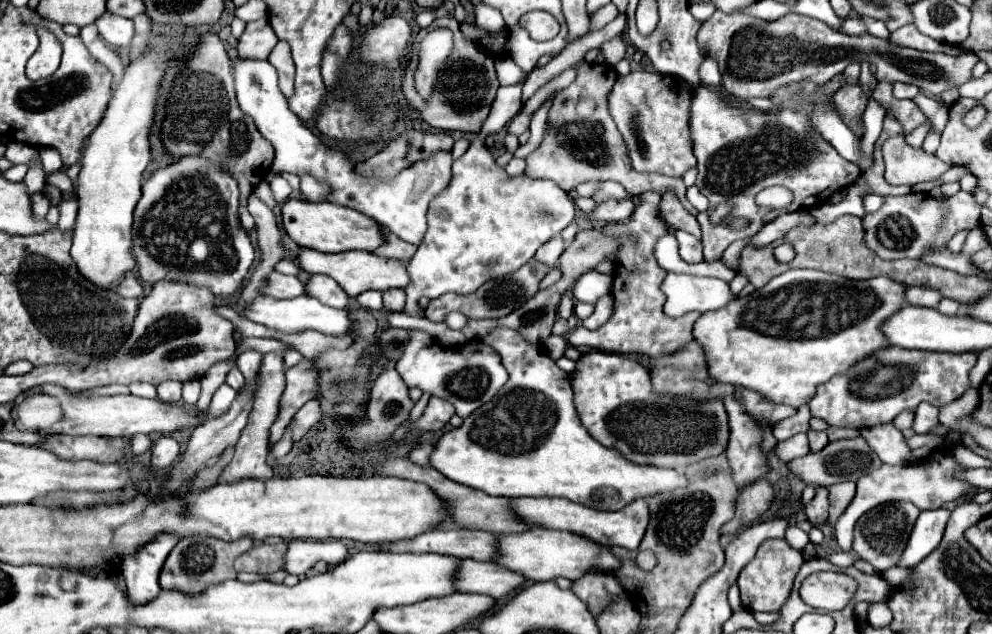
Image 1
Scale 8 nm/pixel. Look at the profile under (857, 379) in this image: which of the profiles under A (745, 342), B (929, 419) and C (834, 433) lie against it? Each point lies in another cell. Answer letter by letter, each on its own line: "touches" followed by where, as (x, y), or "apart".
A: touches (845, 372)
B: touches (926, 403)
C: touches (844, 427)

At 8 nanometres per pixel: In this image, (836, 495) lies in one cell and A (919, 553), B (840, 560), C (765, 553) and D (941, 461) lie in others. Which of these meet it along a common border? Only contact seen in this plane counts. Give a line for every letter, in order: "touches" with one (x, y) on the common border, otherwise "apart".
A: apart
B: apart
C: apart
D: touches (848, 506)

